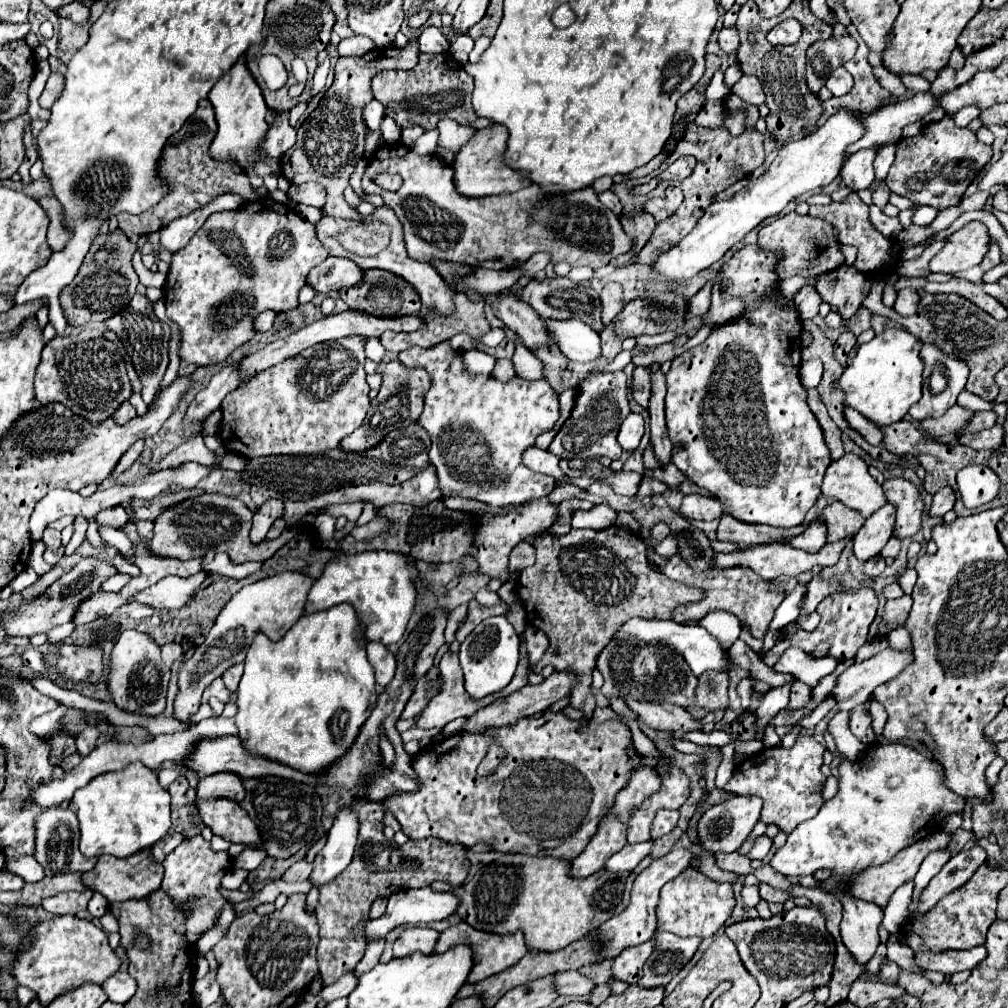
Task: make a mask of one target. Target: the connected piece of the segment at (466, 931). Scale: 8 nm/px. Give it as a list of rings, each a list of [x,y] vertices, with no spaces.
[[[461,922],[461,924],[451,926],[451,928],[447,928],[445,932],[441,932],[439,942],[435,944],[433,954],[447,952],[451,946],[457,946],[457,944],[467,944],[467,946],[471,946],[471,950],[473,950],[473,970],[471,970],[471,974],[467,976],[467,982],[465,982],[465,984],[475,984],[475,982],[479,982],[479,980],[485,980],[485,978],[493,976],[493,974],[499,974],[499,972],[507,970],[509,966],[517,964],[517,962],[527,954],[527,948],[525,948],[525,942],[523,942],[523,934],[521,934],[521,932],[509,934],[509,936],[493,936],[493,934],[479,932],[479,930],[471,928],[467,922]]]

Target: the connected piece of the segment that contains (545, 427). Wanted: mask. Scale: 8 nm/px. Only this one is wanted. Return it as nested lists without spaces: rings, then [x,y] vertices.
[[[441,342],[429,350],[419,346],[403,350],[397,360],[405,368],[421,366],[431,376],[431,388],[425,394],[425,410],[419,416],[419,424],[431,436],[429,462],[437,470],[443,496],[461,496],[489,506],[507,508],[541,498],[537,494],[543,494],[545,498],[555,488],[555,478],[529,470],[521,460],[523,452],[535,444],[535,438],[543,432],[549,432],[559,420],[559,394],[545,378],[531,382],[515,376],[509,382],[501,382],[493,376],[469,376],[469,372],[463,368],[463,354],[453,350],[447,342]]]

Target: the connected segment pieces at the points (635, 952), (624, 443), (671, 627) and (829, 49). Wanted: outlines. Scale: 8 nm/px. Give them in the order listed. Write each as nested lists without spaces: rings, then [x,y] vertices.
[[[653,940],[633,946],[633,948],[627,948],[623,954],[619,954],[615,958],[613,968],[611,968],[611,978],[627,982],[627,984],[637,984],[643,964],[649,958],[651,950],[653,950]]]
[[[629,414],[619,428],[619,436],[617,436],[619,446],[623,450],[633,452],[639,446],[641,436],[643,436],[643,418],[639,414]]]
[[[631,618],[615,634],[615,638],[623,638],[623,636],[633,636],[633,638],[639,638],[639,640],[645,640],[645,642],[667,644],[675,652],[683,654],[685,662],[689,664],[689,668],[693,670],[695,676],[701,676],[705,670],[729,672],[731,666],[733,666],[733,662],[729,660],[727,648],[723,648],[721,642],[715,636],[711,636],[703,626],[683,626],[683,624],[677,624],[675,620],[641,620],[641,618]]]
[[[843,36],[839,40],[829,38],[825,42],[815,42],[807,50],[807,86],[813,94],[825,86],[825,80],[831,72],[843,66],[847,60],[853,58],[857,50],[857,42],[851,36]]]

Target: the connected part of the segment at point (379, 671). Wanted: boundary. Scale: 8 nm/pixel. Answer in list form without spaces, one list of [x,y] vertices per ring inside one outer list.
[[[369,642],[367,644],[367,656],[369,656],[371,666],[375,668],[377,684],[381,684],[385,688],[393,680],[395,668],[397,668],[397,660],[395,660],[393,652],[379,642]]]

